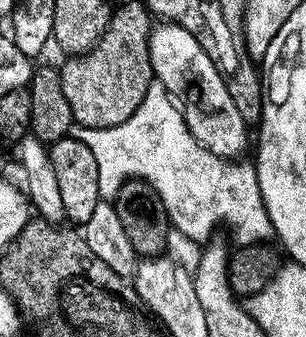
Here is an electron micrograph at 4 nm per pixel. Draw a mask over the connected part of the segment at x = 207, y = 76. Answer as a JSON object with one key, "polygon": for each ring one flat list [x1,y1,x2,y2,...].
{"polygon":[[167,21,153,26,148,48,155,82,161,83,178,104,186,129,190,129,192,136,219,159,239,160,239,155,248,145,250,129,242,113,238,113,238,105,234,105,234,97,230,97,206,49,202,49,202,45,186,29]]}

